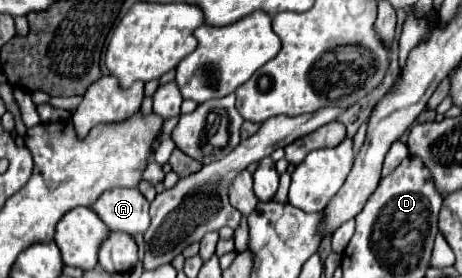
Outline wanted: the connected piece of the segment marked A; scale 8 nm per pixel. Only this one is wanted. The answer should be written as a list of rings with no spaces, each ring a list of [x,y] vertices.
[[[136,187],[110,189],[92,205],[110,231],[126,231],[128,235],[144,235],[150,227],[150,201]]]

